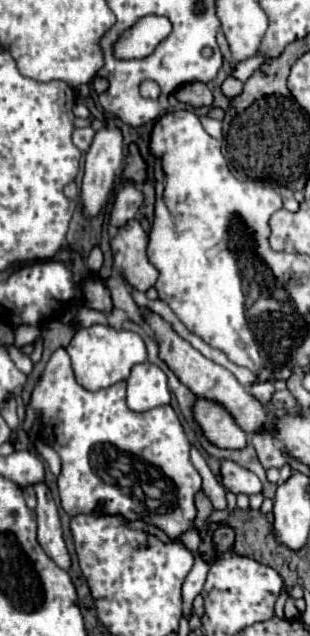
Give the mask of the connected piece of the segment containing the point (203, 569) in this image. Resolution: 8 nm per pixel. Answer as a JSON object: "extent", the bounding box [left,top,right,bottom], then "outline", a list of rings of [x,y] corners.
{"extent":[183,556,209,616],"outline":[[[195,556],[195,564],[189,572],[189,576],[183,582],[183,612],[187,616],[191,616],[191,608],[193,608],[193,598],[201,592],[205,578],[209,572],[209,564],[205,564],[199,556]]]}

